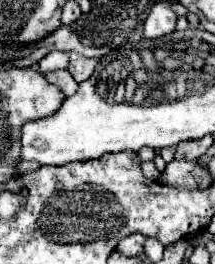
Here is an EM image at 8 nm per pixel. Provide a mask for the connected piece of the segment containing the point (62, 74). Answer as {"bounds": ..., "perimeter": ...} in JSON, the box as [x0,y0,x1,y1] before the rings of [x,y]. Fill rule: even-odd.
{"bounds":[47,71,77,95],"perimeter":[[[53,71],[53,73],[47,75],[47,81],[51,81],[57,87],[61,87],[65,91],[65,95],[75,93],[75,89],[77,89],[77,83],[75,83],[75,79],[71,77],[69,71]]]}

